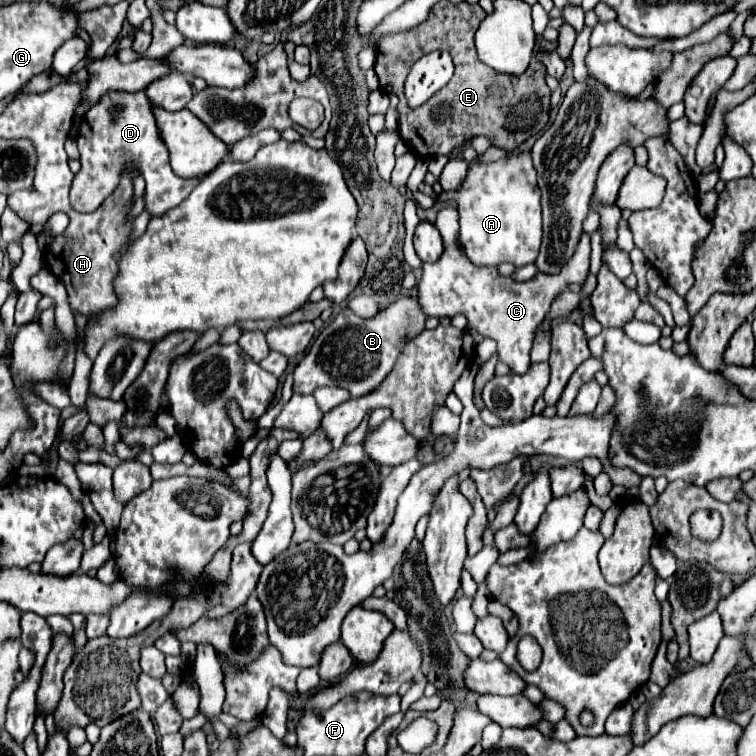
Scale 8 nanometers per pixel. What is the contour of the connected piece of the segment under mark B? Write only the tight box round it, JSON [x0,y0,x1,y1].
[294,297,426,397]

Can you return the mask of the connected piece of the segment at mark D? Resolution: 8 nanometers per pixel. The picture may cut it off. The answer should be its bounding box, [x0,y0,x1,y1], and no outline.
[74,93,198,217]

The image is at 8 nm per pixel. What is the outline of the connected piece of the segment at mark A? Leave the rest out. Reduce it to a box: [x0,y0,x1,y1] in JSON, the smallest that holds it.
[440,153,542,267]

